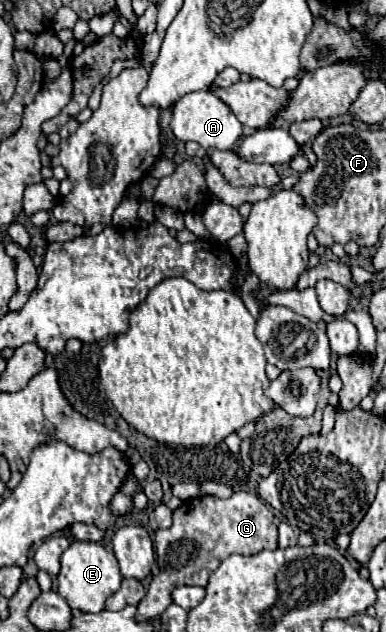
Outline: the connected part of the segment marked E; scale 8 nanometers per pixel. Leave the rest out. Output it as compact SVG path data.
M78 540L72 542L64 550L60 562L62 562L62 570L58 574L58 594L68 602L70 608L98 614L104 610L104 602L120 588L122 574L116 556L114 552L108 552L98 542L78 542Z

